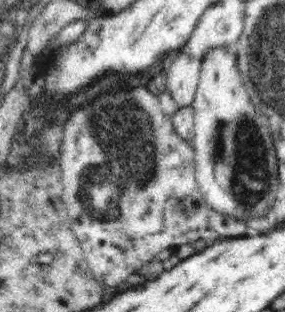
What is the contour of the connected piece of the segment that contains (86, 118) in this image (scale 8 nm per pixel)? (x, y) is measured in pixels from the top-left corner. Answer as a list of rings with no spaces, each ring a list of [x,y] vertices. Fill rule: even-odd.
[[[142,87],[140,89],[128,89],[128,91],[106,92],[101,96],[98,96],[88,103],[86,107],[82,109],[74,109],[72,115],[68,117],[66,125],[63,125],[63,140],[61,141],[61,150],[59,157],[59,166],[61,171],[61,183],[63,186],[62,200],[65,204],[66,211],[72,219],[72,231],[76,234],[76,238],[80,241],[82,249],[85,253],[88,253],[90,257],[106,257],[104,259],[98,259],[98,267],[104,265],[106,271],[104,273],[96,273],[93,271],[93,277],[96,277],[96,281],[100,281],[100,284],[107,285],[108,287],[117,287],[120,283],[126,282],[128,277],[134,273],[145,271],[146,265],[152,260],[156,259],[157,254],[164,249],[175,251],[179,246],[186,243],[194,243],[198,239],[213,239],[219,240],[220,238],[234,238],[240,237],[240,235],[246,235],[246,223],[240,221],[234,216],[224,216],[220,212],[216,212],[214,208],[210,209],[206,202],[204,202],[204,196],[200,191],[200,186],[195,180],[195,166],[194,163],[194,151],[190,141],[186,141],[175,132],[171,116],[164,114],[163,109],[160,107],[159,97],[156,95],[154,87]]]

